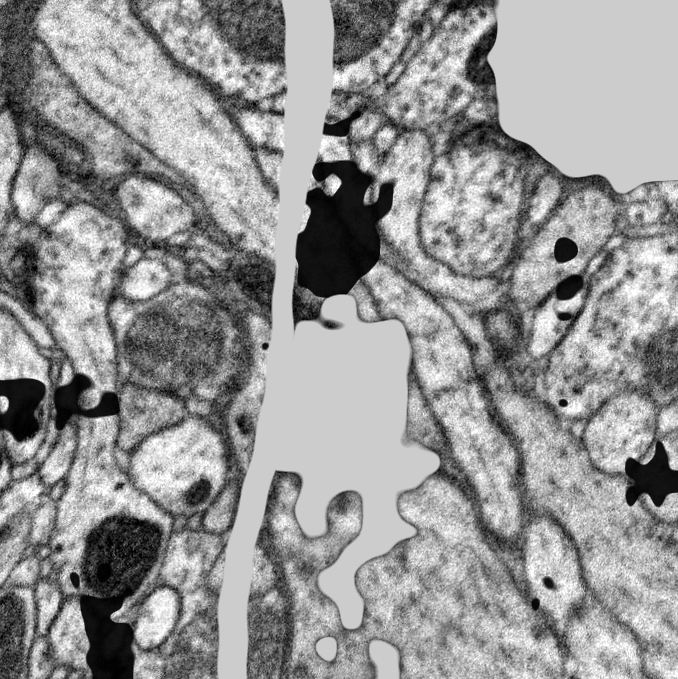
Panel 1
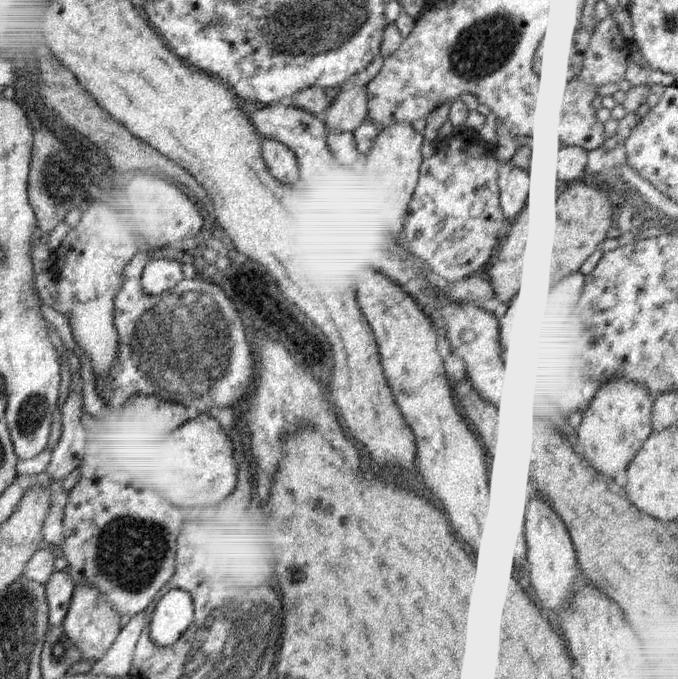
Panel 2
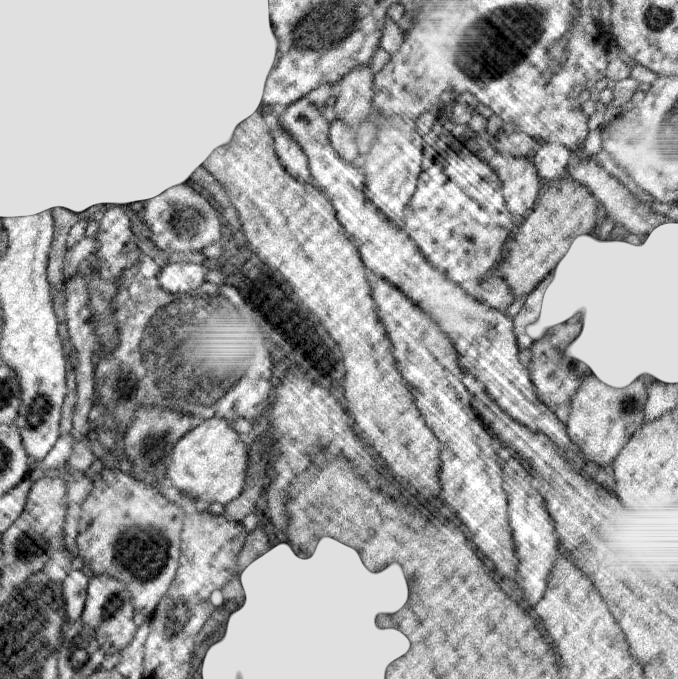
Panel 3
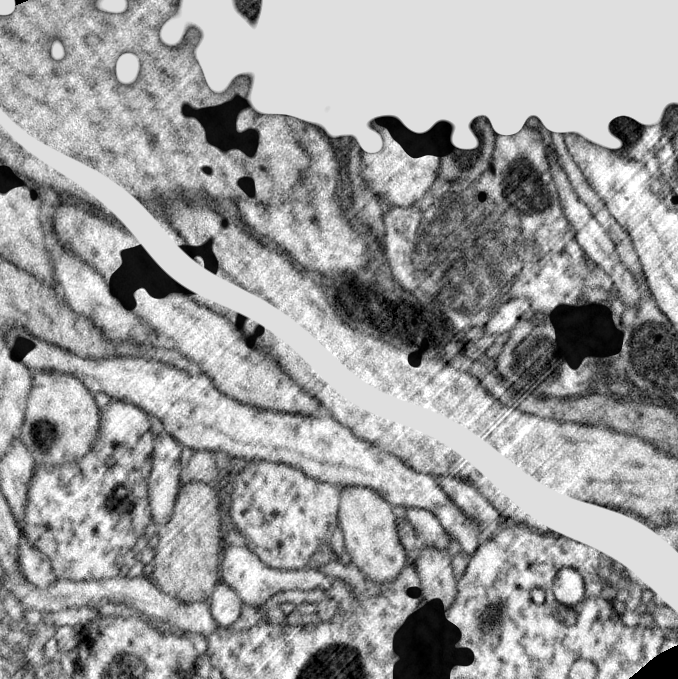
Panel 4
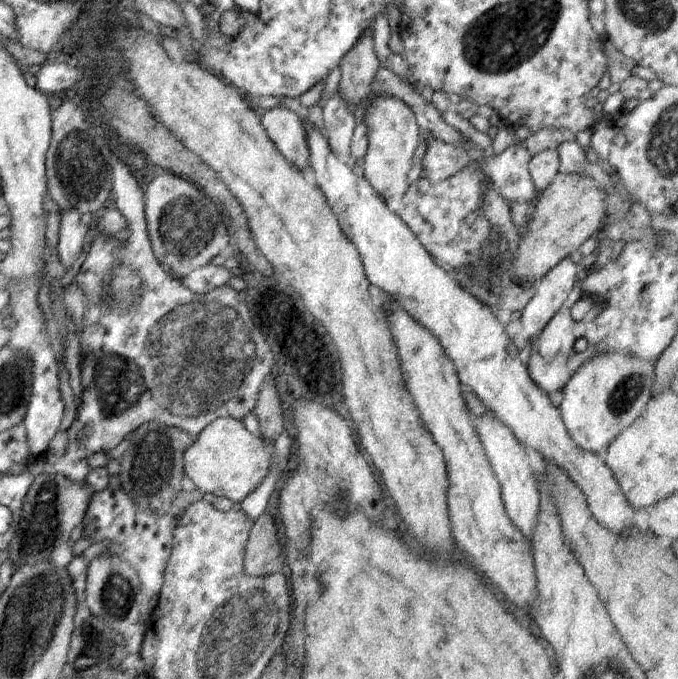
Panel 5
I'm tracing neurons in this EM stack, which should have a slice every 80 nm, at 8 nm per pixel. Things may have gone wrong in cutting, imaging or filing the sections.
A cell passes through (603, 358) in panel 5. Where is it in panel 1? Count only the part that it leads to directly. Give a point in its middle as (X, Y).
(618, 436)

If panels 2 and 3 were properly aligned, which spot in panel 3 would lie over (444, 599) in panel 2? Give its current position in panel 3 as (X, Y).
(459, 601)

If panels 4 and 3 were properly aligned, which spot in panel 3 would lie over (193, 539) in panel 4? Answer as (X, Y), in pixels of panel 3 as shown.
(545, 236)

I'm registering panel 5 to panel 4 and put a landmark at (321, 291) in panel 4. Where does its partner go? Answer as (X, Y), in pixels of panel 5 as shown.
(342, 386)

